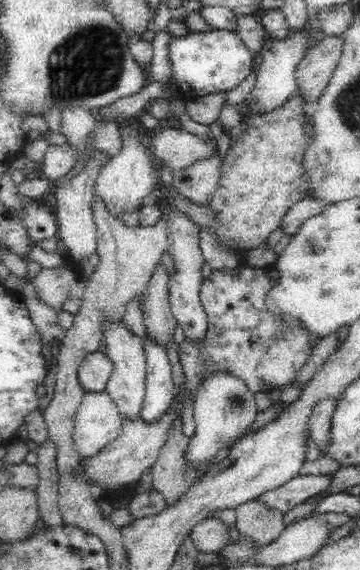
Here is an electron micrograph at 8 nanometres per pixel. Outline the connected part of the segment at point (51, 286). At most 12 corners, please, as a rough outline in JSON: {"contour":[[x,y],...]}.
{"contour":[[64,256],[58,268],[41,268],[33,280],[37,297],[62,309],[81,279]]}

